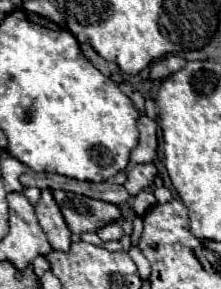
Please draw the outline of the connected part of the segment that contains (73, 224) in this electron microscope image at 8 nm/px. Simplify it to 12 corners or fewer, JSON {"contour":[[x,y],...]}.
{"contour":[[52,190],[74,234],[96,232],[120,208],[88,196]]}

